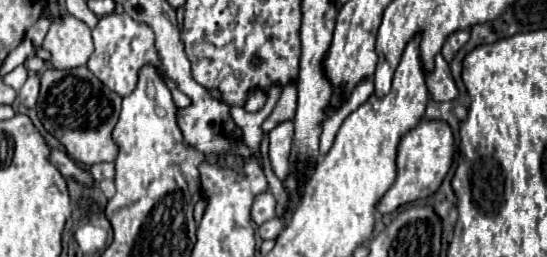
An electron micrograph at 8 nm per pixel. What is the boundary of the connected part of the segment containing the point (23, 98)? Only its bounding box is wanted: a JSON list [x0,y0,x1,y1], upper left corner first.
[18,72,40,108]

